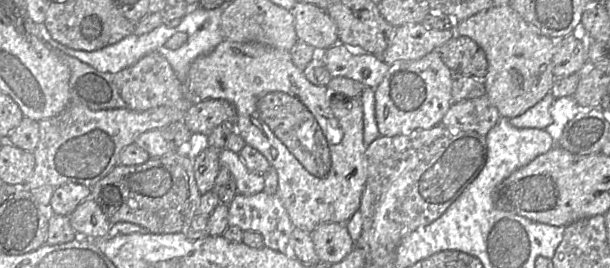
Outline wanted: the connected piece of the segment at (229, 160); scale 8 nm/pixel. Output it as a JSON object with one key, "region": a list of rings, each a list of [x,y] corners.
{"region":[[[228,149],[220,151],[220,162],[227,166],[232,173],[237,186],[238,194],[253,195],[264,190],[264,177],[247,169],[239,154]]]}

